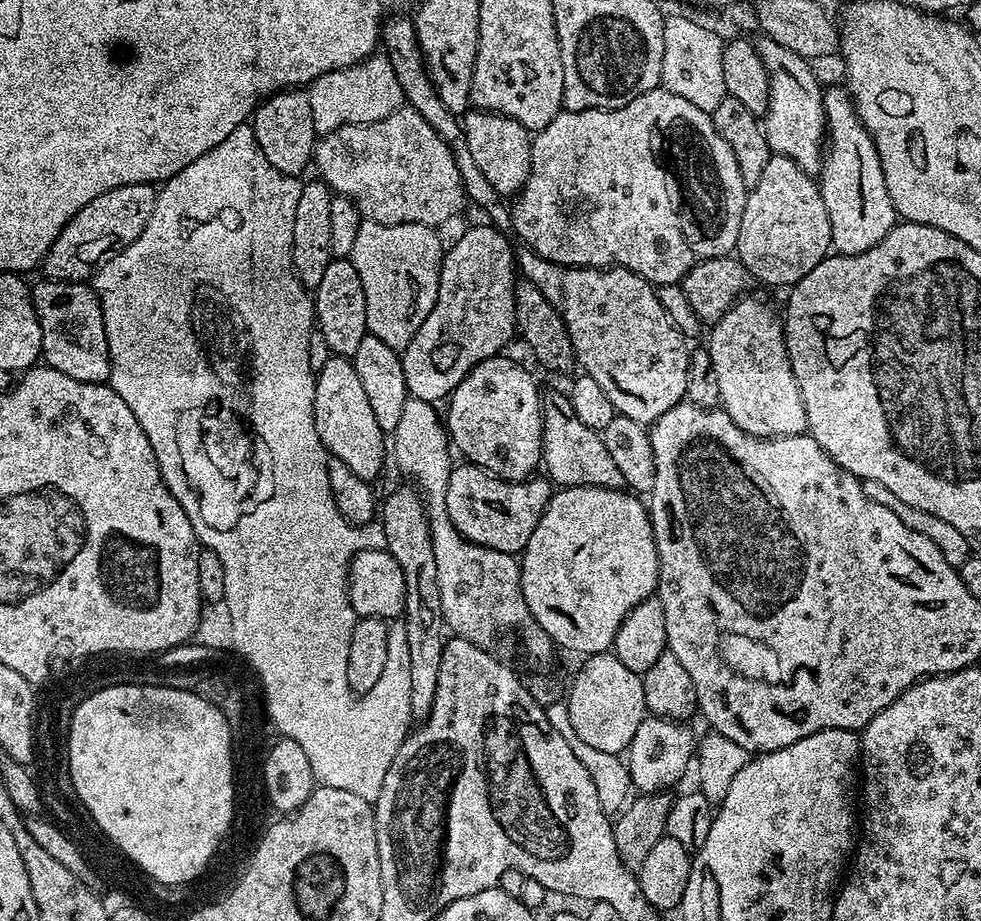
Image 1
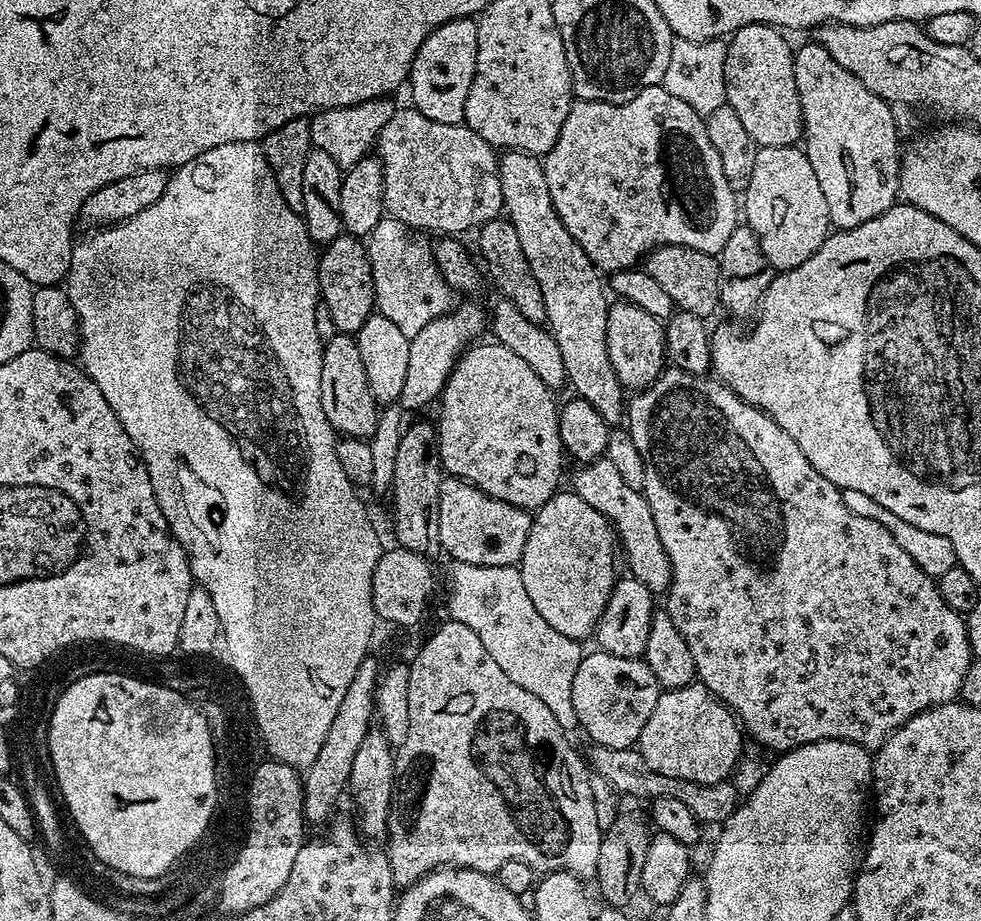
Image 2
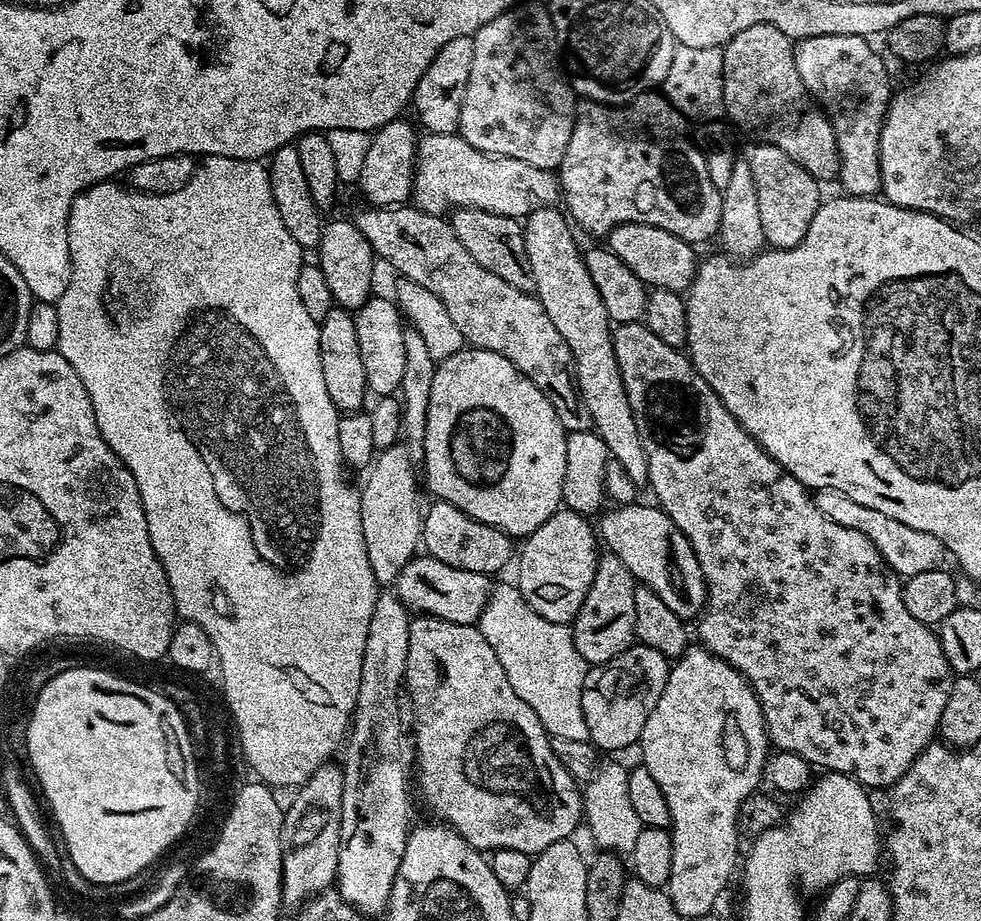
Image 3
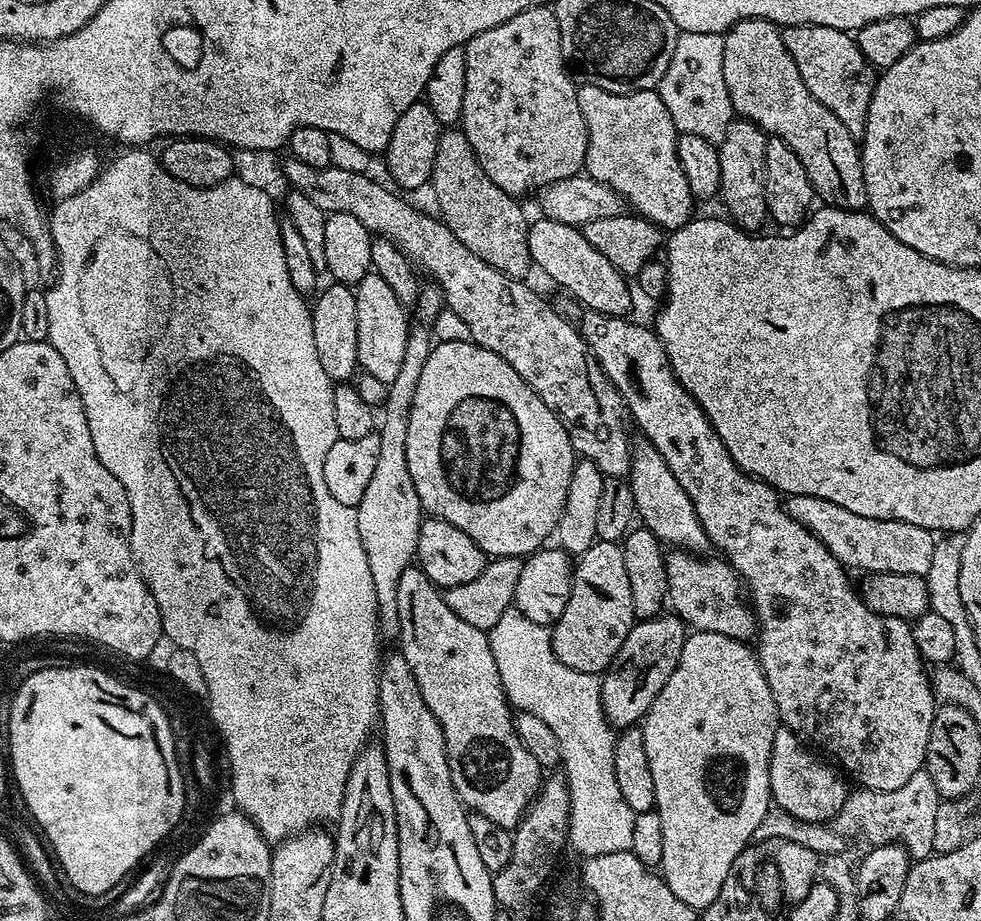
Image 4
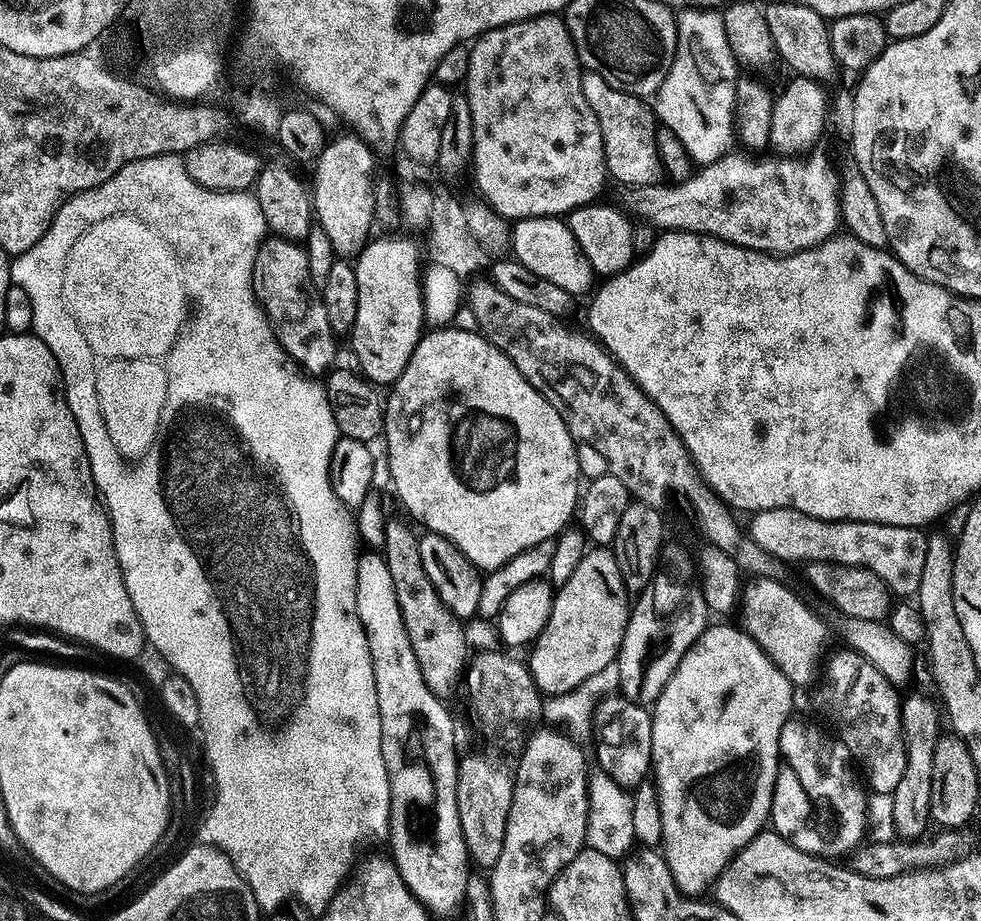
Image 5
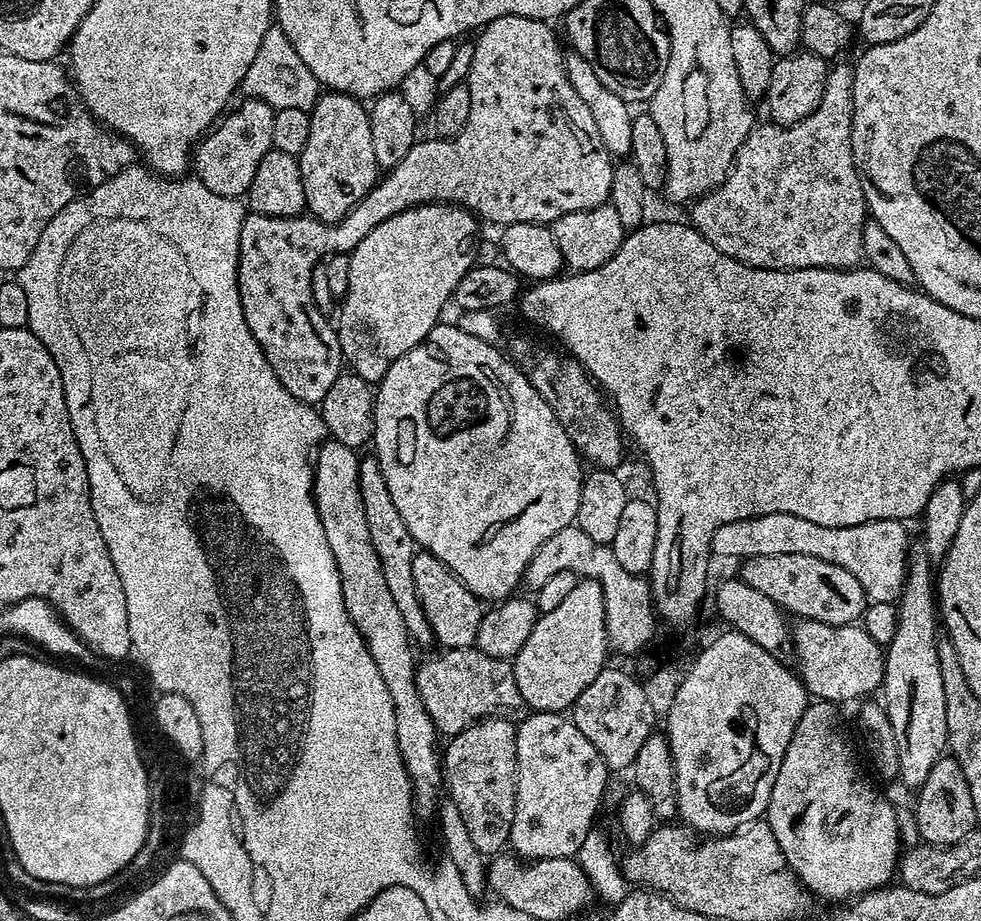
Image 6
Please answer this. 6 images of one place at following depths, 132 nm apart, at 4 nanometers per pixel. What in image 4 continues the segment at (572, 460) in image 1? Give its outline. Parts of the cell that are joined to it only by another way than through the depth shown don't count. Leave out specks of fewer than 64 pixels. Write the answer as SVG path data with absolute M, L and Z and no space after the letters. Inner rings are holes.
M672 550L667 553L664 565L666 566L666 574L668 575L668 598L667 603L670 605L671 611L679 616L684 621L689 629L698 632L713 632L714 634L726 634L735 640L743 640L745 642L751 641L757 635L758 625L756 622L756 614L752 611L749 601L746 599L745 593L742 591L742 581L739 575L733 570L731 564L723 558L715 558L716 560L704 560L708 558L701 558L699 555L693 554L687 550Z

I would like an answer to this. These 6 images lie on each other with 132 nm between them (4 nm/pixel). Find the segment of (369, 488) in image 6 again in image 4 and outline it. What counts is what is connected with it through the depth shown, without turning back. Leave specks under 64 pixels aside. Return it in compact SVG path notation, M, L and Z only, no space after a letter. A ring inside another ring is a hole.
M419 566L406 569L402 574L402 578L398 578L398 626L400 627L398 651L404 655L406 662L410 662L410 670L414 670L414 678L418 682L418 690L422 694L426 706L430 706L430 714L434 714L434 718L438 718L438 726L442 726L448 765L450 766L450 778L454 782L454 790L458 794L458 798L464 804L465 809L490 818L490 822L498 822L498 826L509 830L515 829L537 794L540 793L542 769L538 758L534 758L534 754L530 754L530 750L526 750L526 746L522 746L522 738L518 738L516 733L514 709L508 703L508 695L504 693L502 678L498 678L498 666L494 663L494 654L490 650L487 631L470 626L470 622L462 622L462 618L458 618L458 614L454 614L454 610L450 610L450 606L446 606L443 591L430 582L428 575Z

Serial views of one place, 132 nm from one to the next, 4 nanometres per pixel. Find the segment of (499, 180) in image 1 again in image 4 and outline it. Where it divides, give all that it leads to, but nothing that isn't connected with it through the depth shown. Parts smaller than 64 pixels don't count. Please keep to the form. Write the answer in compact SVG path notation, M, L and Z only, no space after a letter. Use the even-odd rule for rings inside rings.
M645 439L638 442L633 445L628 481L639 521L643 527L650 529L661 543L670 543L670 546L685 548L696 554L707 553L704 551L709 551L710 548L708 535L706 530L702 530L702 522L698 522L697 512L689 496L674 478L673 472L655 446Z

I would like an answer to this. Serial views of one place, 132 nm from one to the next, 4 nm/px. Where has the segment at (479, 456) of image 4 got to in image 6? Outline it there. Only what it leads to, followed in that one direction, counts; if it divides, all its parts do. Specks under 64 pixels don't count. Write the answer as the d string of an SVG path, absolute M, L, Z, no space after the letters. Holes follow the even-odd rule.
M441 322L430 330L430 334L426 334L423 342L418 346L414 346L414 350L402 354L402 358L398 358L398 362L394 362L394 366L390 366L390 370L386 370L384 377L375 385L372 402L372 439L370 444L371 447L376 447L374 455L380 464L382 478L386 478L386 490L390 490L390 498L394 498L394 506L398 506L398 514L402 514L402 522L406 522L406 530L410 530L413 545L419 546L425 552L434 554L434 558L442 561L475 596L480 597L481 601L484 602L503 602L509 599L515 593L512 591L518 586L521 587L526 566L530 562L530 558L534 558L534 554L538 554L538 546L542 546L542 542L546 542L546 538L554 538L554 534L558 534L558 530L573 527L576 515L578 514L578 498L580 497L582 482L585 477L585 473L583 471L580 472L582 457L570 442L566 430L562 430L562 422L558 422L554 410L550 410L550 406L542 398L542 394L538 394L538 390L534 390L534 386L528 381L528 377L512 363L505 353L503 356L498 349L499 347L496 344L487 344L486 342L482 342L482 338L474 338L472 335L466 334L466 330L462 330L455 323L447 324L447 322Z

